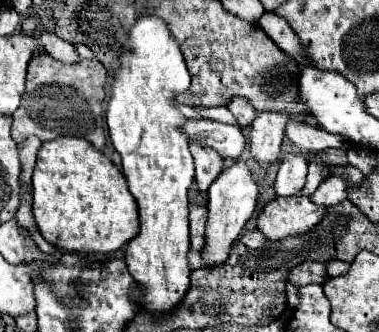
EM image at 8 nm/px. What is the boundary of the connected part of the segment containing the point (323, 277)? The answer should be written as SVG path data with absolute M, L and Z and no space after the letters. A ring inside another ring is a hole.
M309 261L309 263L301 263L295 269L289 271L289 281L295 287L307 285L307 283L325 283L327 281L327 273L325 273L325 261Z

